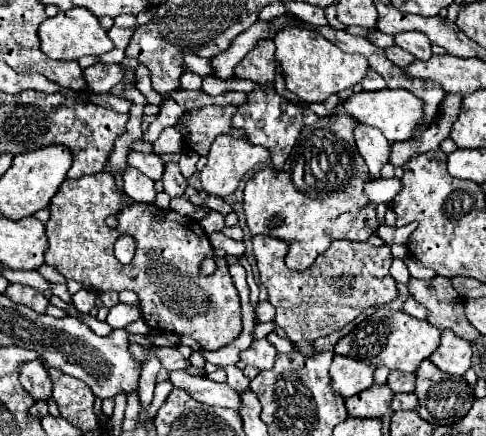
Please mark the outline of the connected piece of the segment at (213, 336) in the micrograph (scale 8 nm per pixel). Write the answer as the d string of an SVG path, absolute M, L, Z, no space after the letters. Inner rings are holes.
M100 171L96 175L88 175L82 179L66 179L62 187L58 189L58 195L48 205L50 209L50 221L46 223L46 235L48 235L48 251L46 251L46 265L52 265L60 275L66 279L74 279L82 283L86 289L102 293L102 291L134 291L140 299L140 309L144 321L154 329L162 333L176 333L186 335L196 341L206 351L216 351L230 341L234 341L242 333L242 317L240 317L240 297L232 283L232 277L228 273L226 259L216 257L216 271L212 275L202 275L200 265L204 259L214 257L214 249L204 233L204 229L198 225L198 221L184 217L170 209L160 209L154 203L138 203L130 197L126 197L118 187L110 171ZM108 215L114 215L118 219L118 227L110 229L106 227L104 219ZM130 235L136 241L136 253L134 259L128 265L122 265L114 257L114 243L118 237Z

